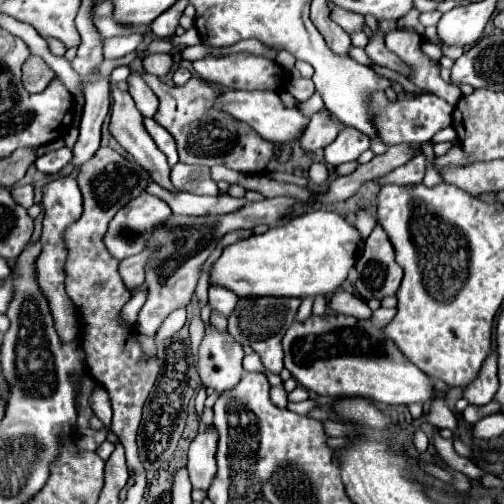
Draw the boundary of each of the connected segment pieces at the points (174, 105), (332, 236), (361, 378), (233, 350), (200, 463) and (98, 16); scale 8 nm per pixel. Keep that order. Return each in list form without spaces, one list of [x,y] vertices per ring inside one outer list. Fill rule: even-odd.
[[[143,73],[141,77],[159,97],[159,113],[155,113],[155,121],[159,121],[175,137],[179,161],[207,167],[225,165],[247,175],[265,173],[269,161],[273,159],[273,145],[259,137],[249,125],[229,117],[227,113],[215,111],[213,99],[217,97],[217,89],[213,89],[213,85],[199,77],[191,77],[187,85],[181,87],[167,85],[149,73]]]
[[[317,209],[271,227],[261,235],[225,245],[209,269],[209,285],[221,285],[237,297],[315,297],[335,291],[355,263],[361,235],[337,213]]]
[[[379,307],[373,313],[373,319],[367,321],[355,321],[355,317],[333,313],[333,315],[321,315],[321,317],[309,317],[303,323],[293,323],[285,337],[283,337],[283,351],[285,351],[285,367],[291,371],[291,375],[309,391],[317,395],[329,395],[329,397],[365,397],[373,401],[381,401],[387,405],[409,405],[415,401],[427,401],[433,397],[433,385],[431,379],[419,371],[415,365],[411,365],[403,355],[399,355],[399,349],[383,337],[381,327],[387,325],[395,317],[395,309]]]
[[[207,327],[197,363],[201,381],[207,387],[213,387],[219,395],[233,389],[243,375],[243,357],[243,347],[229,333],[219,333],[215,327]]]
[[[215,429],[201,431],[191,441],[187,471],[189,471],[189,479],[191,479],[193,487],[207,489],[211,485],[215,471],[217,471],[217,465],[215,465],[217,441],[219,441],[219,435]]]
[[[99,1],[93,5],[93,25],[101,37],[115,37],[115,35],[127,35],[127,33],[149,33],[149,25],[135,27],[135,29],[123,29],[123,25],[115,25],[115,21],[111,21],[109,1]]]

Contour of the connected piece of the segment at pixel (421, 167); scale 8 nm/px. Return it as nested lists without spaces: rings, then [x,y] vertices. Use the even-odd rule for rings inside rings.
[[[417,155],[413,157],[409,163],[401,165],[399,169],[393,169],[391,173],[375,179],[377,185],[413,185],[413,183],[421,183],[425,175],[425,155]]]

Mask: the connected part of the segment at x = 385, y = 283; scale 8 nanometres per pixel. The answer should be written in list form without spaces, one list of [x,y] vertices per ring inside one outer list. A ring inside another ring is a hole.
[[[379,223],[367,237],[365,251],[361,253],[355,269],[359,273],[355,287],[363,299],[383,299],[385,295],[397,293],[403,269],[395,261],[395,249]]]

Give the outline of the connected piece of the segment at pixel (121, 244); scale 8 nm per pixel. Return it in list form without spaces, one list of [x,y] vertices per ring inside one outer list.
[[[141,193],[111,219],[105,235],[109,253],[119,261],[141,253],[147,247],[149,231],[155,223],[167,221],[167,215],[171,215],[171,209],[165,201],[155,195]]]

